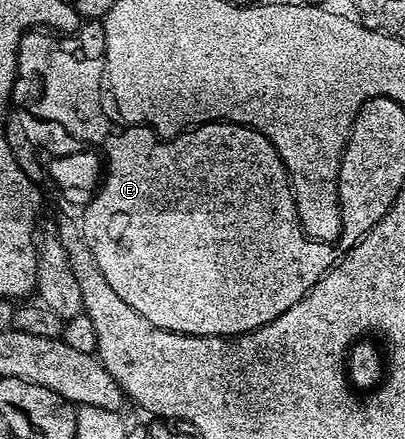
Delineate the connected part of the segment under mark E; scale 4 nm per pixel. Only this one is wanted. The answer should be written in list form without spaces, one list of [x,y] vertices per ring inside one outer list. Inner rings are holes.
[[[204,122],[201,126],[193,126],[171,140],[163,140],[158,134],[140,140],[140,125],[129,125],[114,132],[114,146],[110,150],[110,161],[102,174],[102,181],[96,195],[83,207],[84,219],[78,225],[90,252],[94,252],[94,261],[102,268],[102,276],[106,276],[106,284],[118,292],[138,316],[150,320],[154,328],[169,330],[175,334],[189,334],[203,338],[231,338],[237,334],[249,334],[274,321],[286,308],[298,304],[308,289],[334,265],[334,258],[326,254],[325,245],[315,242],[304,232],[297,218],[296,198],[292,195],[292,182],[288,178],[288,170],[282,164],[278,152],[262,136],[260,130],[252,130],[248,126],[239,126],[237,122]]]

